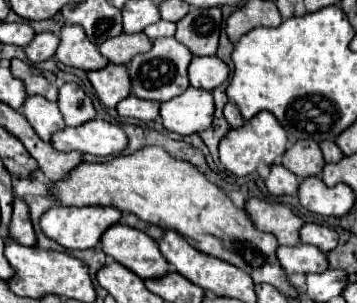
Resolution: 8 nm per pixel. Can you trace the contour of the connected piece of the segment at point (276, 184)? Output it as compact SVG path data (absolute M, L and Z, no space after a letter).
M280 163L272 165L270 177L266 179L266 187L272 195L296 195L298 193L298 177L292 171L286 171Z

